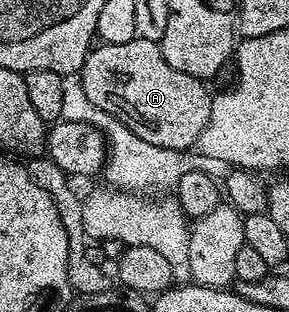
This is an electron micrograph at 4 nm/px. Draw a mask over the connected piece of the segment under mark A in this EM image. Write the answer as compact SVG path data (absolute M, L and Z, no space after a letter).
M144 36L127 40L127 44L97 44L80 68L83 92L95 108L115 116L139 140L168 150L193 150L207 120L211 120L214 95L202 79L187 76L163 60L156 41Z

